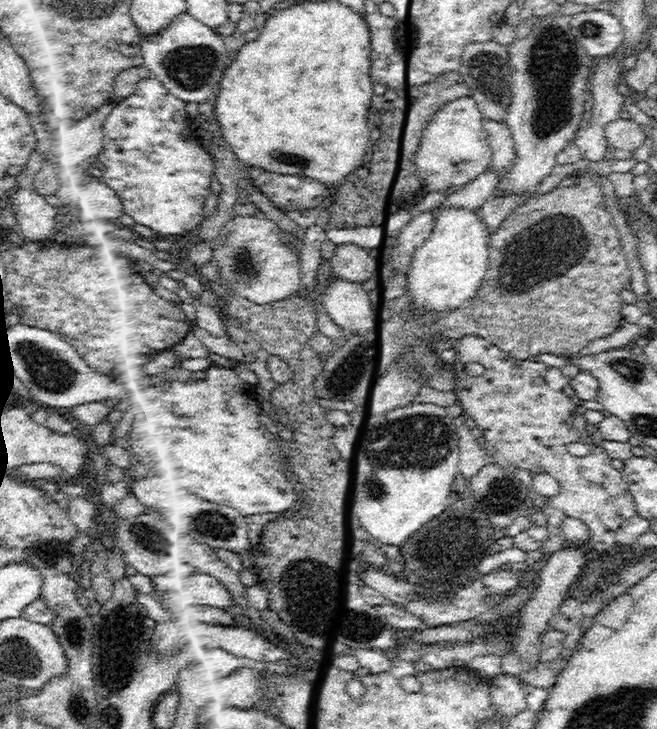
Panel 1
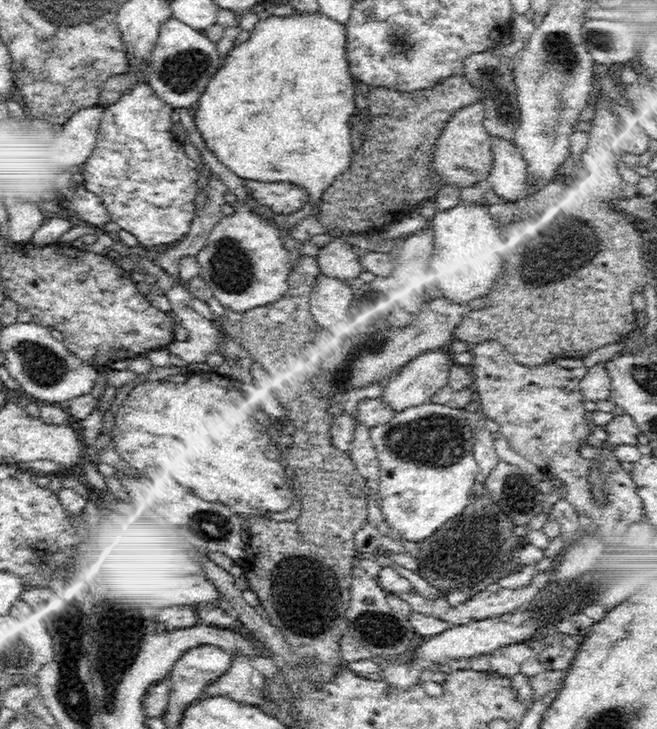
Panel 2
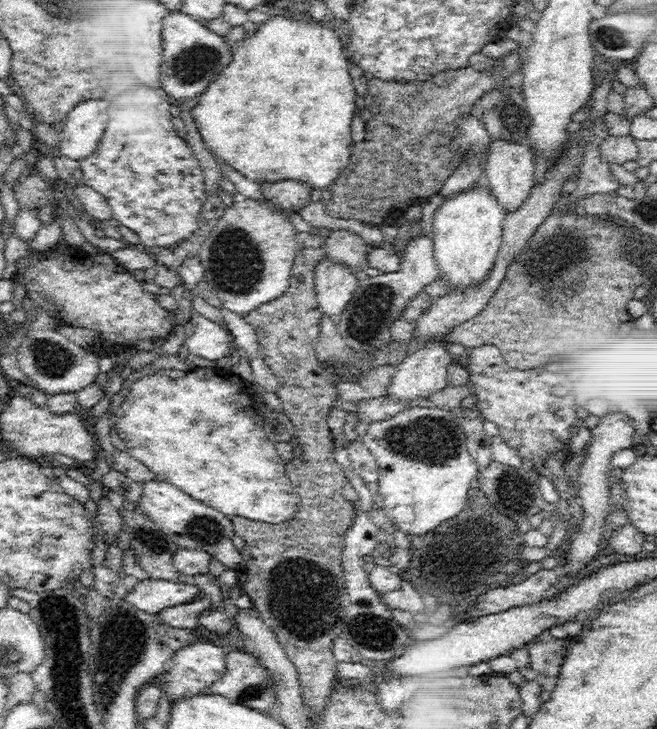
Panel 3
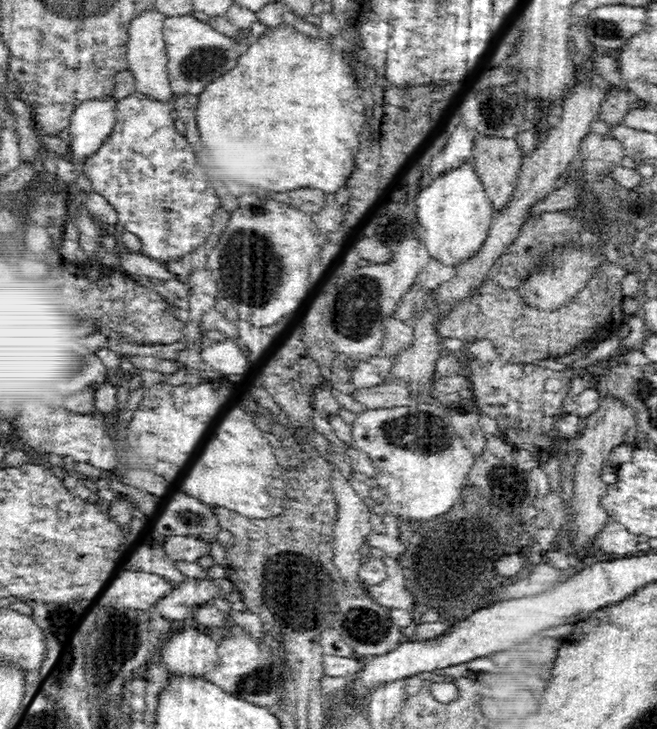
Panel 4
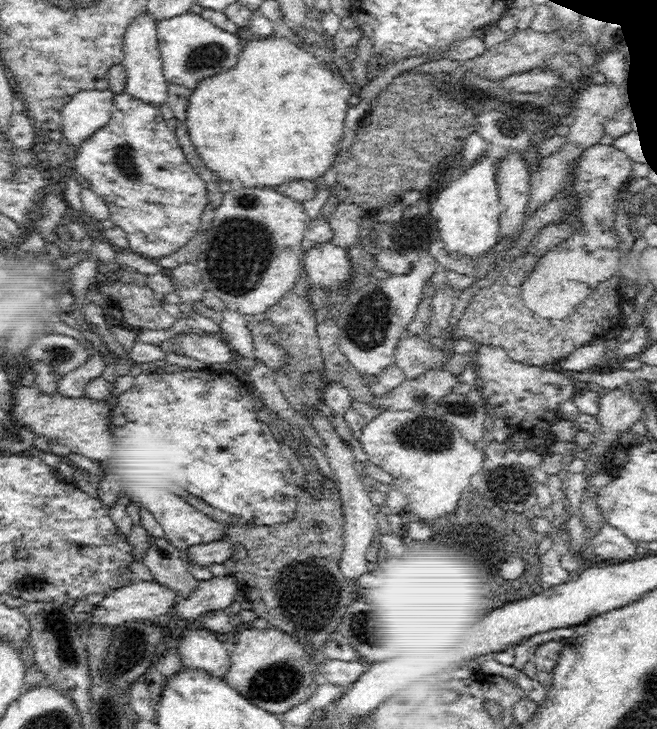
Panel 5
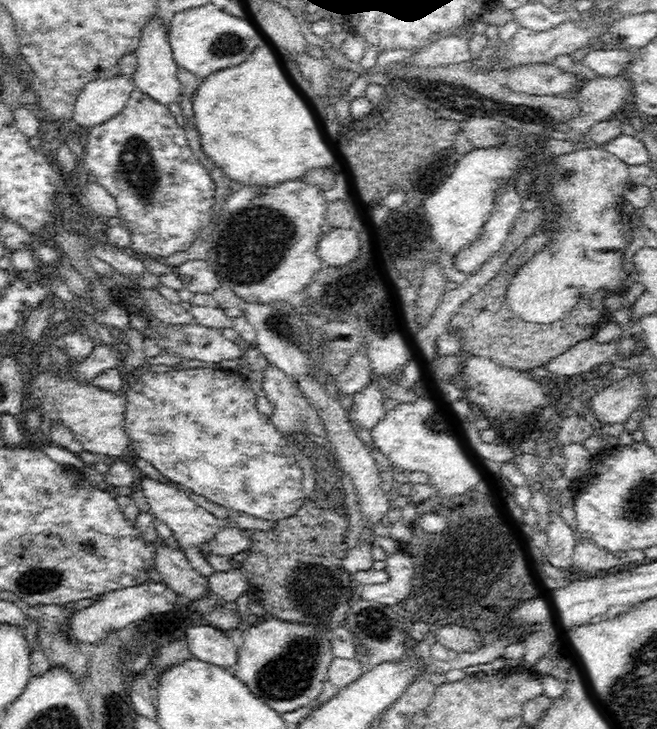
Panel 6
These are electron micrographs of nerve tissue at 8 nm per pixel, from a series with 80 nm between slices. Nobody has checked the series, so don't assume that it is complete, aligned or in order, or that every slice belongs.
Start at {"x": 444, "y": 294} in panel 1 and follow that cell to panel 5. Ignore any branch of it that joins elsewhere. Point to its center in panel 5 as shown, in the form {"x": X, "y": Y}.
{"x": 468, "y": 212}

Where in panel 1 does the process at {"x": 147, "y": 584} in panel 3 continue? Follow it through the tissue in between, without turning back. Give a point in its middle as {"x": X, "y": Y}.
{"x": 201, "y": 588}

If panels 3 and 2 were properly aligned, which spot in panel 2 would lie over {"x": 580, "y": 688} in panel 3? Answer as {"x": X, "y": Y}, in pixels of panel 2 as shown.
{"x": 584, "y": 685}

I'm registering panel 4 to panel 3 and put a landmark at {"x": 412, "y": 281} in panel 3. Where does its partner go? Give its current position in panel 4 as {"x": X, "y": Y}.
{"x": 400, "y": 272}

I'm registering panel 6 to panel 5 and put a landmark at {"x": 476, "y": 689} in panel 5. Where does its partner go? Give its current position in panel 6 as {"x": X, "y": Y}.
{"x": 485, "y": 684}

